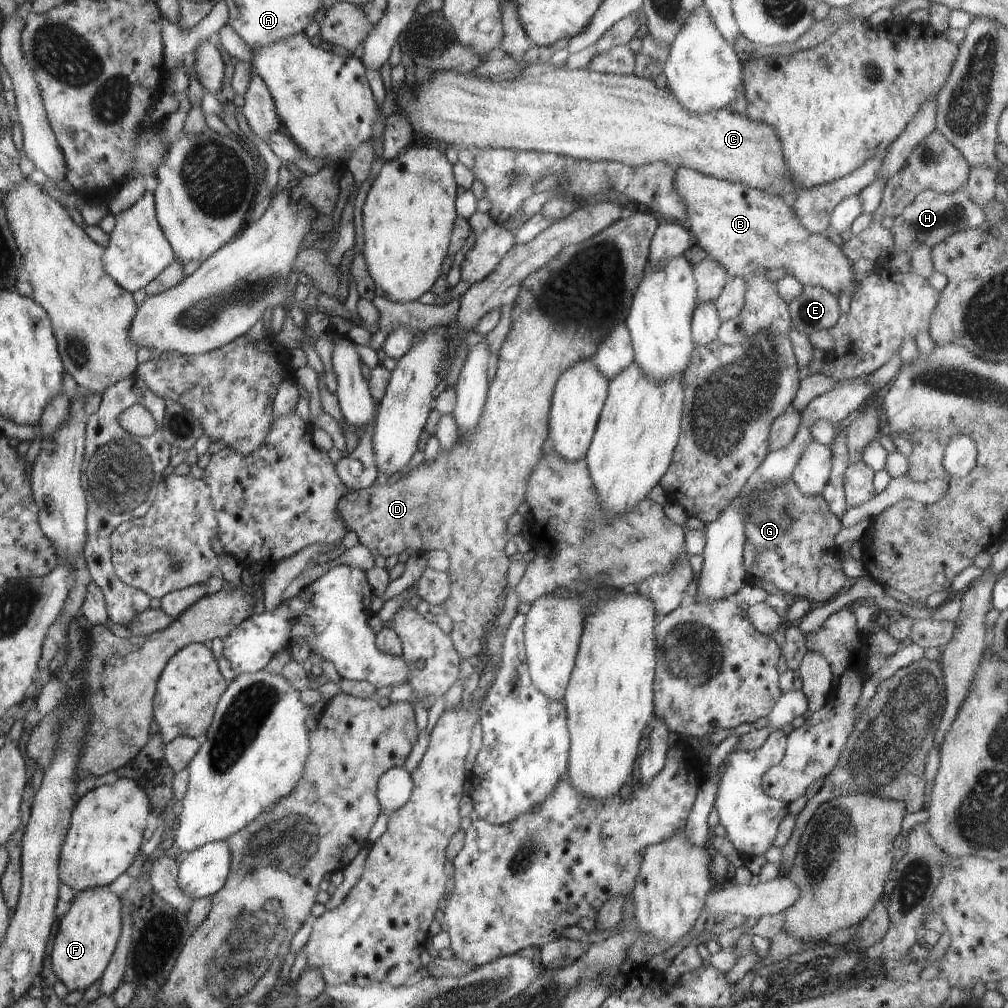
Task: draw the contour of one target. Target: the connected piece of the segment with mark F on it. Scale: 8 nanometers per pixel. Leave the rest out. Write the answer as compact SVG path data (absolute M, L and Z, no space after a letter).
M108 885L86 889L71 902L68 913L60 919L50 958L57 978L72 994L79 996L102 976L104 968L109 966L108 960L112 960L116 952L116 942L122 936L122 928L120 900Z

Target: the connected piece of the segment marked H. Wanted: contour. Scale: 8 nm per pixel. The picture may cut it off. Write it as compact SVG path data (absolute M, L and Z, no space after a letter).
M960 188L953 193L940 193L938 191L922 191L906 208L894 218L894 224L890 232L897 248L897 255L891 261L891 270L896 273L907 273L911 270L908 251L914 245L926 245L933 248L948 236L966 230L978 228L985 221L985 214L981 206L978 206Z

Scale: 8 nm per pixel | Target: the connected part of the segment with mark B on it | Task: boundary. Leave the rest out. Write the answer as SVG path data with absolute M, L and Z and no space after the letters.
M676 167L674 184L686 205L684 227L692 230L697 244L722 265L730 277L746 279L760 269L784 268L804 287L818 285L837 298L841 292L853 295L858 284L852 281L856 274L852 262L824 232L808 232L782 196L686 167Z

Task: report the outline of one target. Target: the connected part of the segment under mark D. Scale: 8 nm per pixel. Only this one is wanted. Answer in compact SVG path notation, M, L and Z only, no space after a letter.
M627 212L615 223L597 232L594 236L578 244L563 248L546 266L529 274L521 283L518 296L513 302L513 308L510 310L511 327L495 359L495 363L497 364L496 375L492 382L489 383L486 400L473 435L469 439L462 439L459 434L458 440L450 450L440 449L431 461L424 461L422 464L409 470L407 474L399 475L386 484L379 485L374 483L372 486L362 490L346 490L338 501L338 516L343 520L344 526L348 531L353 530L356 532L359 543L368 548L372 556L384 556L384 558L388 558L392 555L399 556L401 549L420 550L420 548L425 551L432 549L445 550L449 554L451 565L446 573L451 580L451 591L450 596L443 602L443 607L445 614L452 619L453 629L449 635L461 656L461 660L466 660L470 656L479 655L484 652L484 638L487 629L496 620L496 616L500 611L502 598L507 586L507 572L511 563L510 553L508 552L510 538L507 534L507 520L514 513L523 511L525 488L529 481L530 473L533 472L533 468L537 465L545 442L549 438L549 410L556 381L569 366L572 366L579 360L593 358L593 354L596 352L598 345L605 339L605 336L609 335L618 323L625 322L630 303L636 292L636 287L642 278L646 265L649 264L649 246L658 225L658 216L654 213Z

